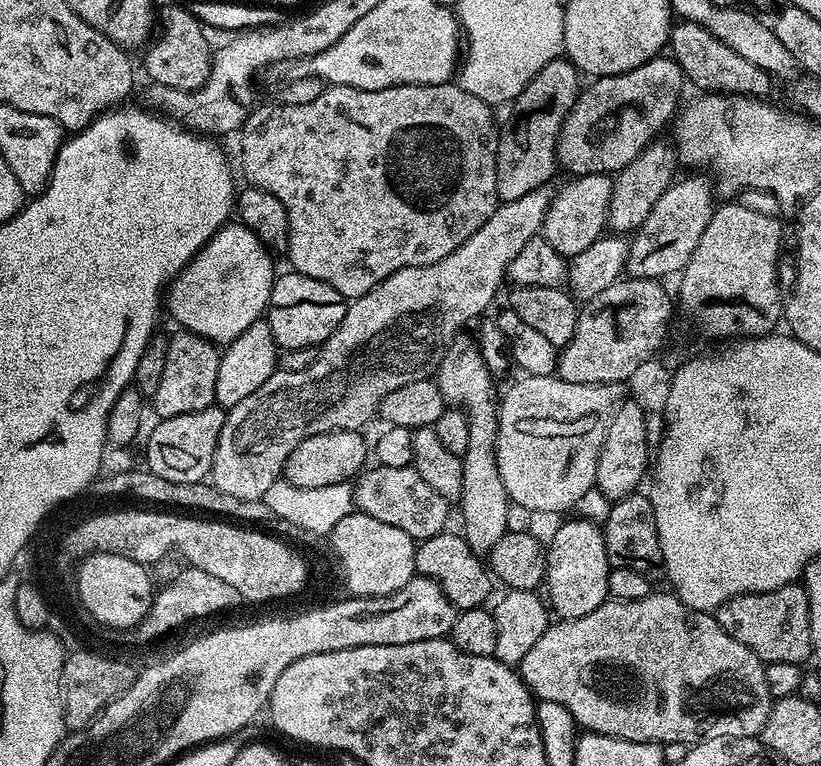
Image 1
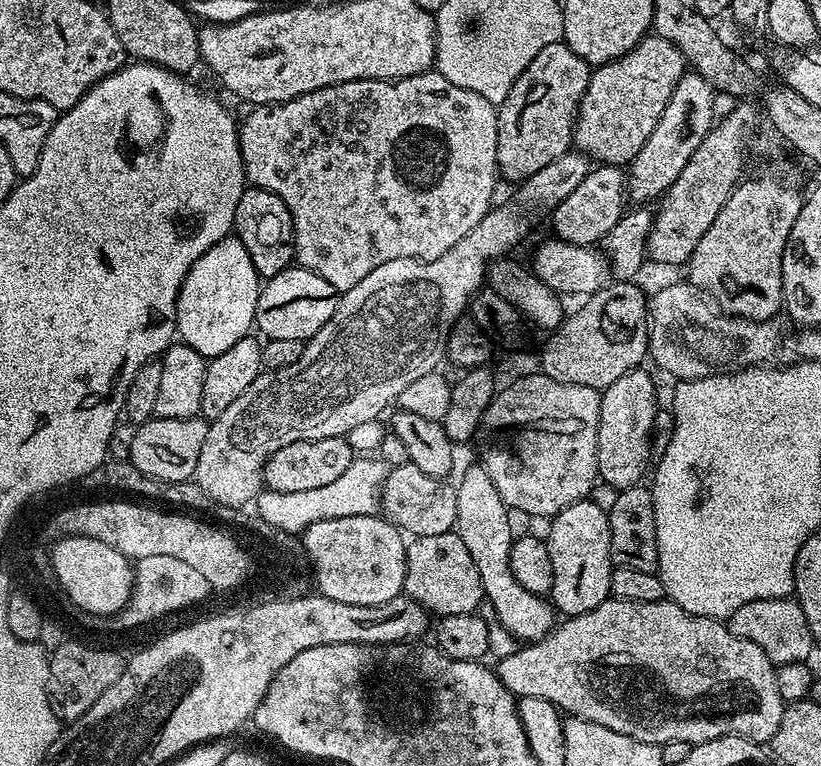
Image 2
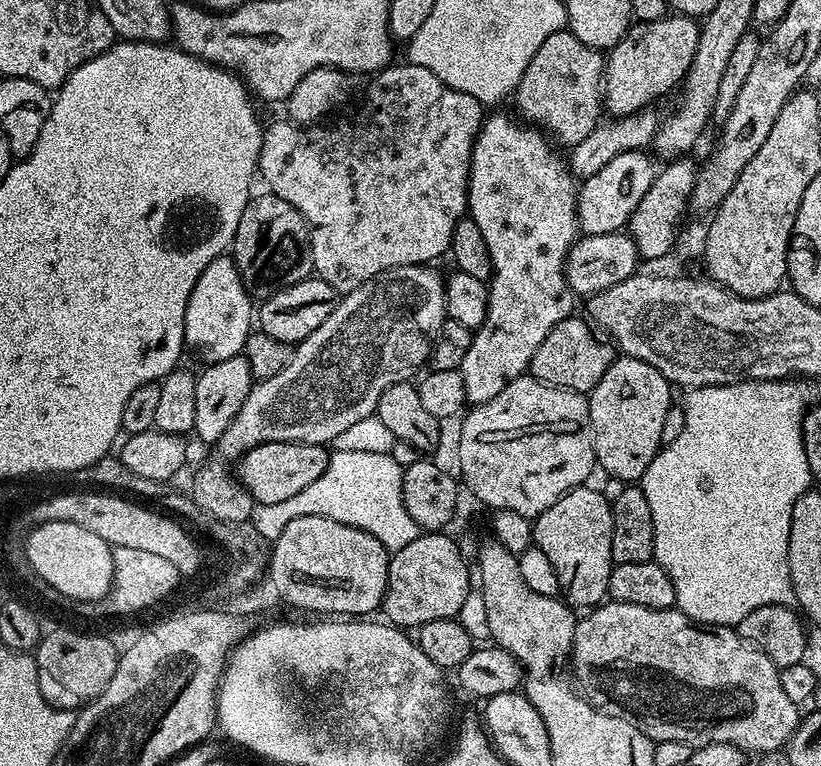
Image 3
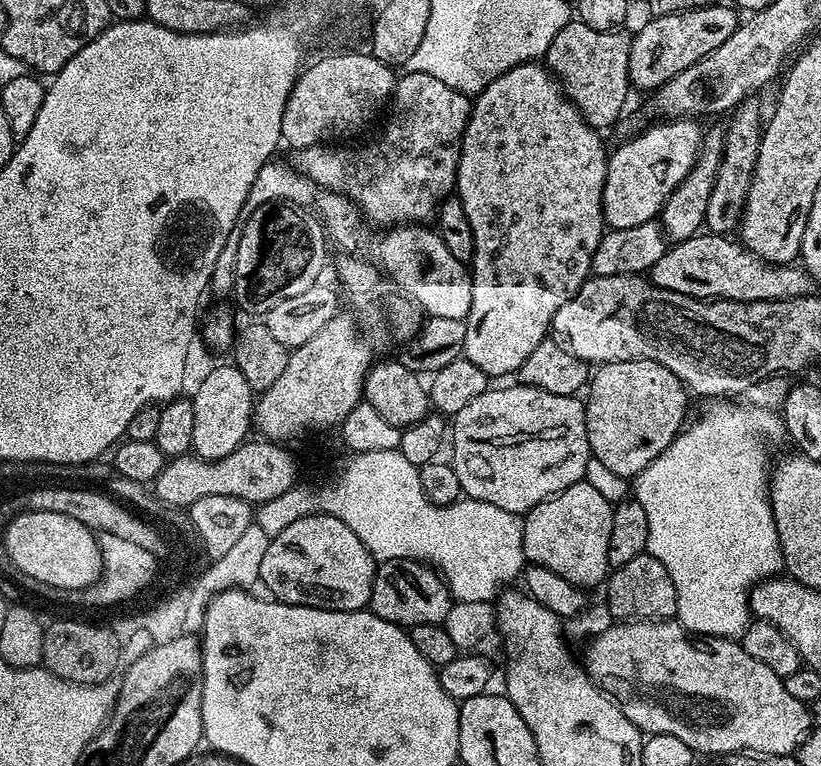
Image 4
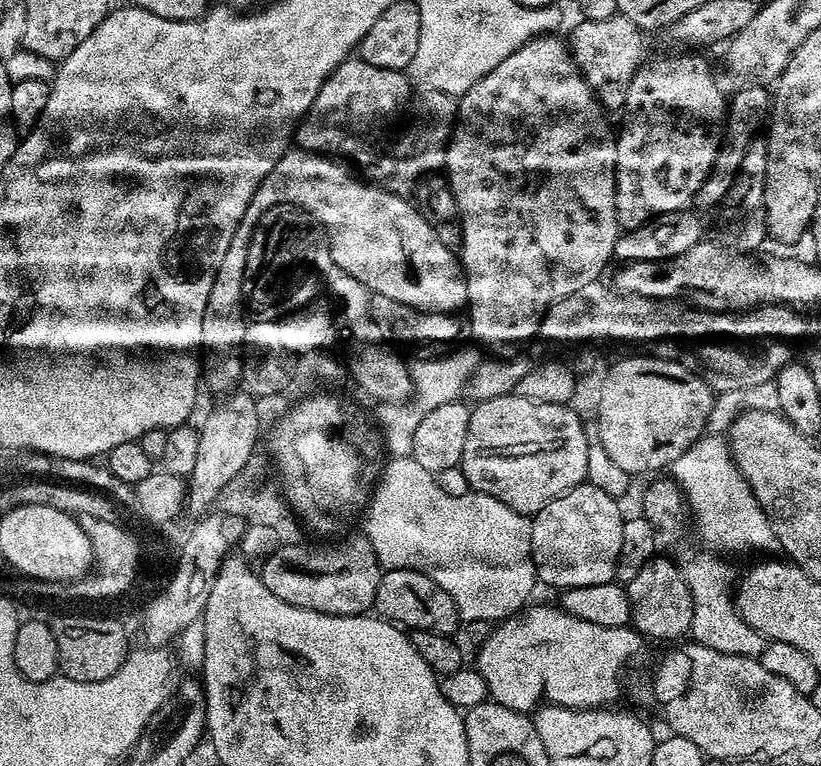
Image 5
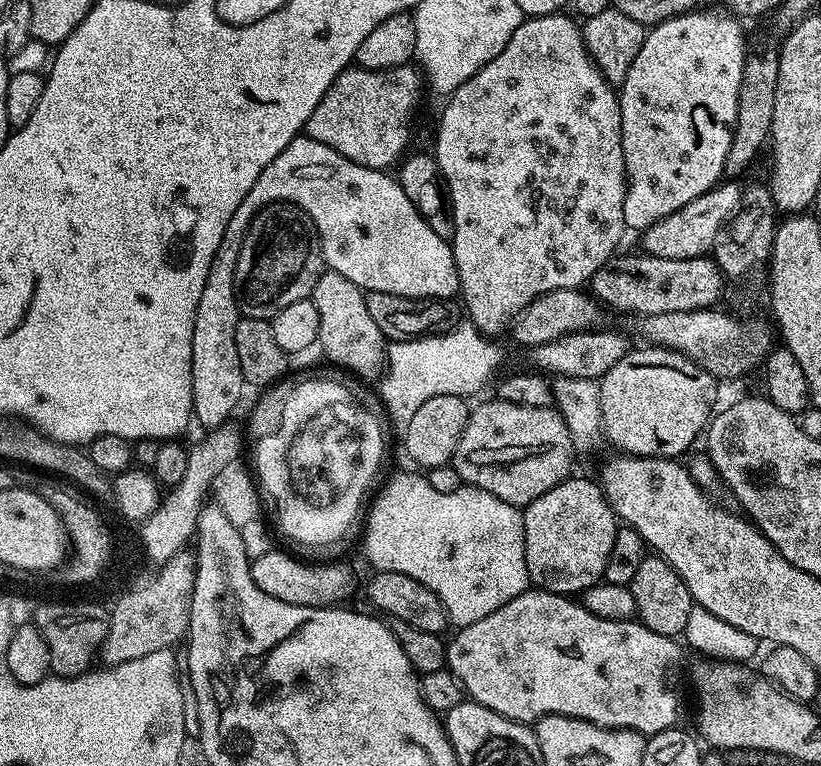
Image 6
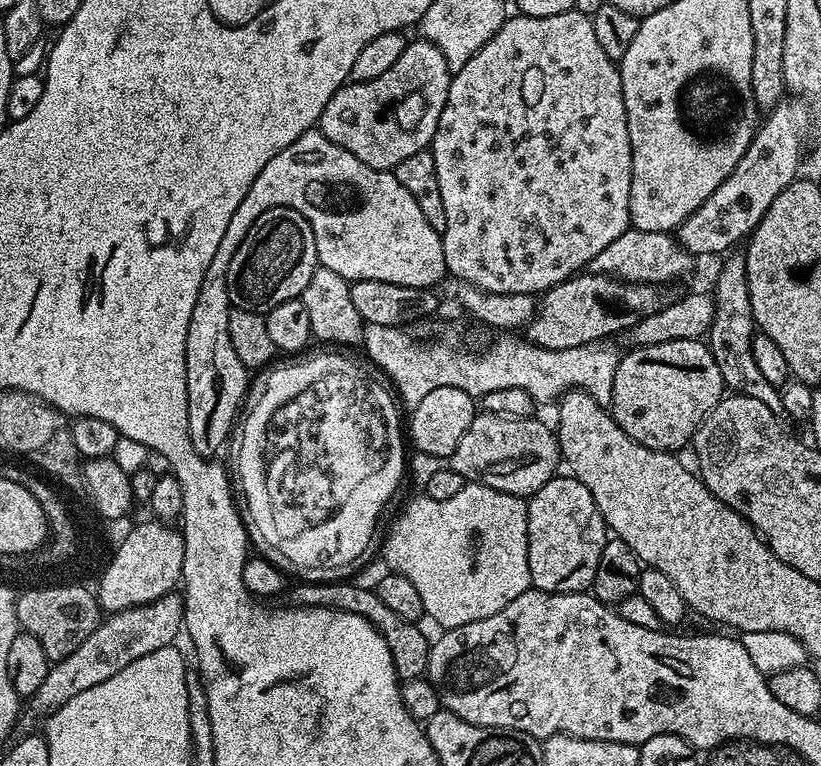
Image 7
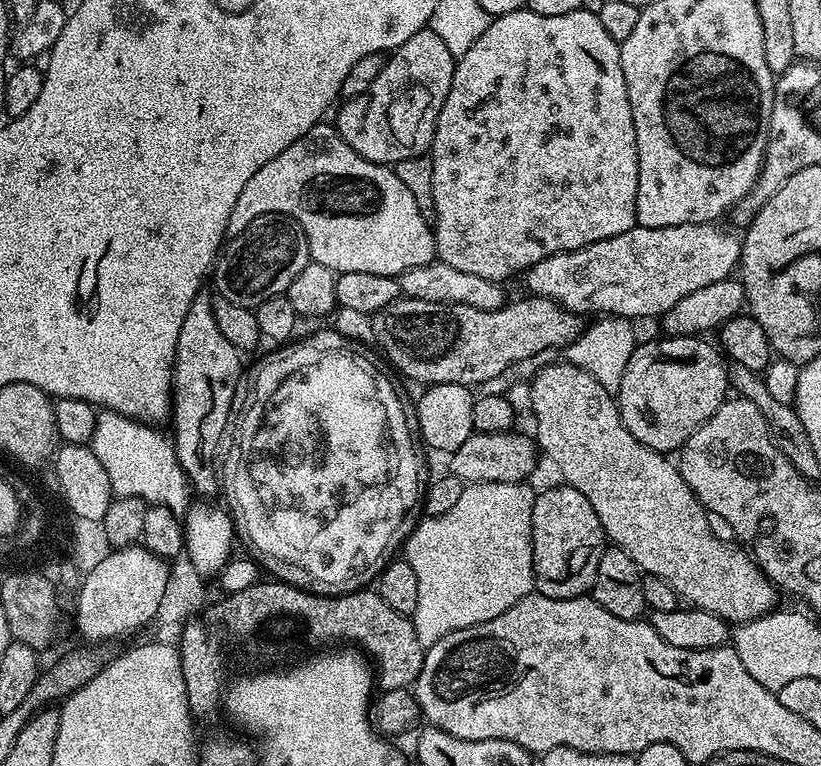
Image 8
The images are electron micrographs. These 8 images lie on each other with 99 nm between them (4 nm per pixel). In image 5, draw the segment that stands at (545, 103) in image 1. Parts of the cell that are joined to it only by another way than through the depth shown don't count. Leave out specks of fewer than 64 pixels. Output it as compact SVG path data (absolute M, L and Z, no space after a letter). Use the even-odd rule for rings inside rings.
M619 14L601 20L581 19L579 23L574 25L572 33L566 36L572 61L592 87L592 92L601 106L609 113L619 113L626 102L630 82L646 56L643 50L645 33L637 24L630 22L630 18Z

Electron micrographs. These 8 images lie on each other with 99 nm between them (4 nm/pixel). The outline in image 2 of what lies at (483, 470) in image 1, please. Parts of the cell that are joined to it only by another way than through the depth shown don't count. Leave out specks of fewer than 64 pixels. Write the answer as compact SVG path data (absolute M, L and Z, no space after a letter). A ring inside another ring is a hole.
M473 462L464 476L459 477L455 485L456 527L454 531L462 538L466 550L470 550L470 558L474 558L474 566L478 566L478 574L482 578L482 590L485 601L496 611L500 624L520 642L541 640L551 632L557 623L558 616L553 605L545 597L535 596L510 570L510 550L513 537L510 534L509 507L502 502L502 494L498 494L498 486L490 482L490 474L486 474L483 463Z

